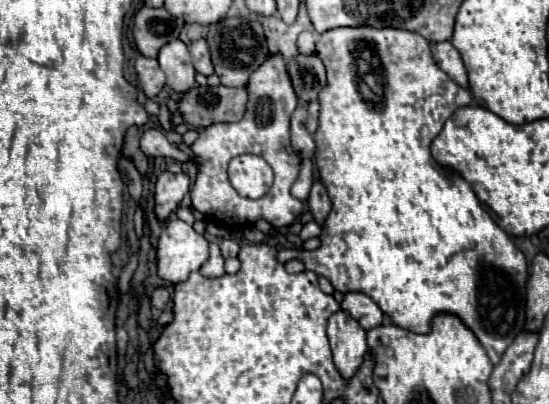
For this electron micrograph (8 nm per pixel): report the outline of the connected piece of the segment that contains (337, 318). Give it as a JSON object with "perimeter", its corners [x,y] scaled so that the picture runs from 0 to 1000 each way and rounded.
{"perimeter":[[[619,762],[597,787],[597,842],[612,911],[623,921],[623,931],[645,931],[670,866],[667,817]]]}

